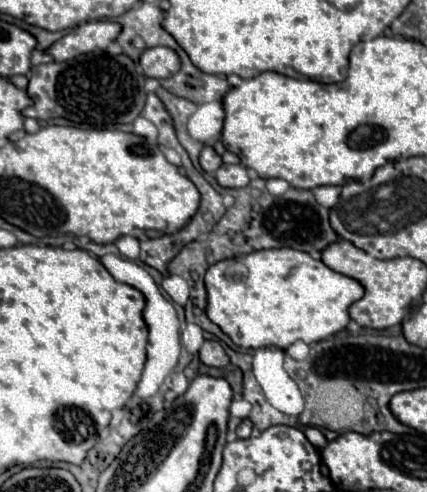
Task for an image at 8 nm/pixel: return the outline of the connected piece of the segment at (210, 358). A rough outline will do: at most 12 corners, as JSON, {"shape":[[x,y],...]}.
{"shape":[[215,340],[203,342],[199,358],[205,366],[225,368],[229,356]]}

